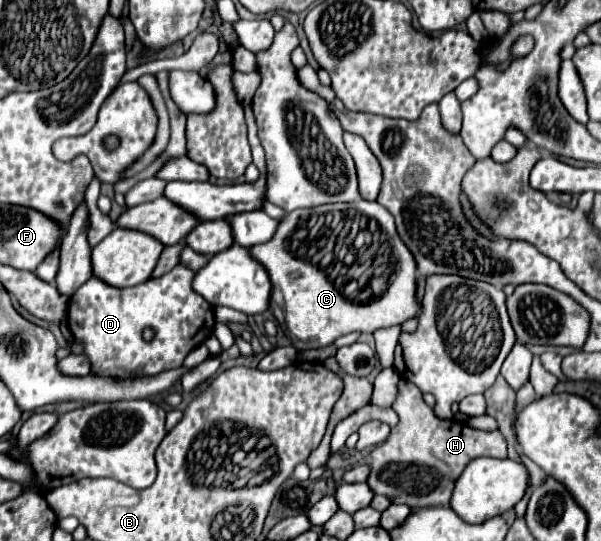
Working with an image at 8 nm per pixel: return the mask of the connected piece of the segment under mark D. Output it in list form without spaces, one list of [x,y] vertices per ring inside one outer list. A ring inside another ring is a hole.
[[[177,264],[165,276],[147,280],[133,288],[113,288],[97,278],[89,278],[69,300],[67,324],[73,338],[83,344],[83,354],[91,362],[91,372],[103,378],[123,380],[123,378],[133,378],[133,374],[155,376],[159,372],[179,368],[185,356],[195,346],[203,344],[203,340],[209,338],[215,328],[215,316],[211,304],[205,302],[197,292],[193,292],[191,282],[193,282],[193,270],[187,270],[181,264]],[[145,326],[155,328],[155,338],[151,342],[145,342],[141,336]]]

